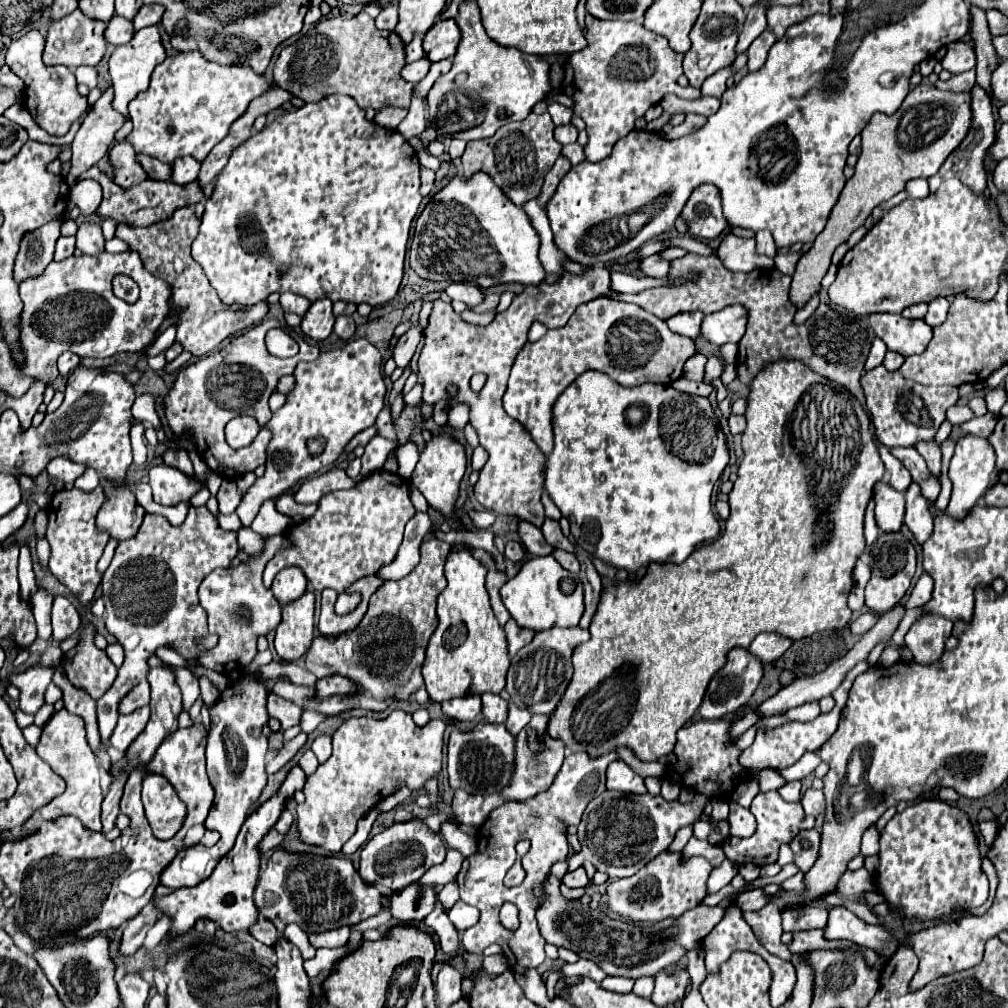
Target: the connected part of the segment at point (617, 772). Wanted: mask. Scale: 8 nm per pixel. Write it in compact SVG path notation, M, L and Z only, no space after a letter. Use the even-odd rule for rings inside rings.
M620 758L608 766L606 788L618 790L618 792L630 792L630 794L644 794L646 792L644 778L634 774Z

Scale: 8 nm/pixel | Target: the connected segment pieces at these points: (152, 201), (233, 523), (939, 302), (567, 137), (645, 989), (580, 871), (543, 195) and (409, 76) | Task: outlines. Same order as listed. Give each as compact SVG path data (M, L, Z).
M100 172L100 176L96 178L100 184L102 184L102 190L104 190L104 198L102 198L102 204L98 208L98 216L102 220L106 218L112 218L114 222L126 222L128 226L150 226L150 224L156 224L156 222L162 222L166 218L170 218L178 208L184 208L184 206L192 206L192 204L198 204L206 194L204 194L204 188L200 186L200 182L192 182L192 184L174 184L174 182L160 182L160 180L144 180L128 190L120 190L120 186L116 186L112 182L110 176L106 176L104 172Z
M218 514L218 522L220 522L220 528L222 530L240 530L242 528L242 524L240 524L240 520L238 520L238 516L236 514L230 514L230 516L224 516L224 514Z
M934 298L932 302L928 302L928 314L924 316L924 322L930 326L938 326L940 322L944 322L948 314L948 300L946 298Z
M564 124L564 126L558 126L556 130L554 130L554 136L556 136L556 140L560 142L560 144L574 144L576 142L576 138L578 138L578 130L576 130L576 126L574 124Z
M644 976L644 978L638 978L638 980L636 980L632 992L634 992L636 996L640 996L640 998L650 998L650 996L652 996L652 988L654 988L654 978Z
M580 866L580 868L576 868L574 872L568 872L568 874L564 876L564 884L570 886L570 888L578 888L578 886L588 886L590 880L588 880L588 876L586 876L586 870Z
M560 156L560 158L554 162L554 166L550 168L550 172L548 172L548 174L546 174L546 178L544 178L542 192L540 192L540 196L538 196L540 206L546 206L546 202L548 202L548 200L550 200L550 196L554 194L554 190L556 190L558 182L562 180L562 176L564 176L570 168L572 168L572 164L570 164L570 160L568 160L568 158L564 158L564 156Z
M424 56L424 58L420 58L418 62L412 62L412 64L406 64L404 66L404 70L402 70L402 78L404 80L408 80L408 82L412 82L412 84L418 84L426 74L428 74L428 70L430 70L430 60Z

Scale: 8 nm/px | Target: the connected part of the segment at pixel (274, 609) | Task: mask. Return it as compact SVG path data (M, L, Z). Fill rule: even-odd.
M270 536L266 538L266 548L258 558L252 558L240 552L238 560L232 562L230 568L218 568L204 578L200 584L200 604L208 612L208 628L212 634L218 636L216 648L212 648L204 658L200 658L204 668L218 668L220 674L228 674L240 662L240 668L246 668L258 654L256 650L256 636L266 636L280 624L280 602L268 592L262 584L264 566L272 560L278 550L290 548L292 542L284 536ZM244 610L252 614L252 620L244 618Z

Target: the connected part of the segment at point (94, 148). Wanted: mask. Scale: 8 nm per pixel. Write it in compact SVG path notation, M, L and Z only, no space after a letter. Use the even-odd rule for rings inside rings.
M106 88L100 100L90 108L88 116L80 124L70 144L72 146L70 172L64 176L64 182L68 186L76 186L78 178L108 154L116 130L124 124L124 116L112 110L110 102L112 88Z

